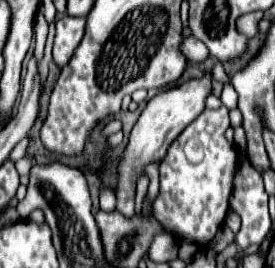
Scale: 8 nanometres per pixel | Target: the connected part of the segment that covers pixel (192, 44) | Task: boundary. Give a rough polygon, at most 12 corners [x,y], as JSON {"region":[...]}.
{"region":[[193,35],[183,37],[179,49],[191,61],[203,61],[207,47]]}

